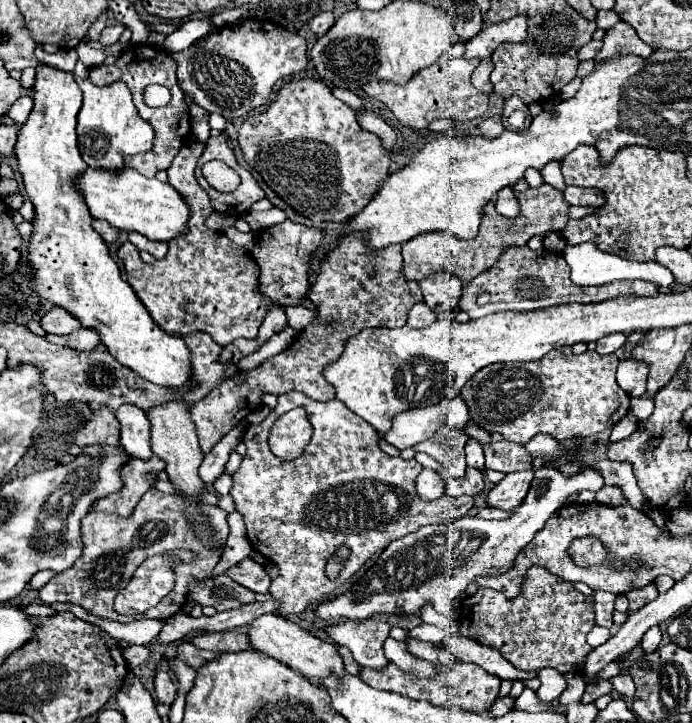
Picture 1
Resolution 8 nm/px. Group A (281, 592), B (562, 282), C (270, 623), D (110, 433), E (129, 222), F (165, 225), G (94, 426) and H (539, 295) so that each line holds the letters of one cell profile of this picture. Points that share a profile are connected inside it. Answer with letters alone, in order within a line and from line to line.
A
B H
C
D G
E F

